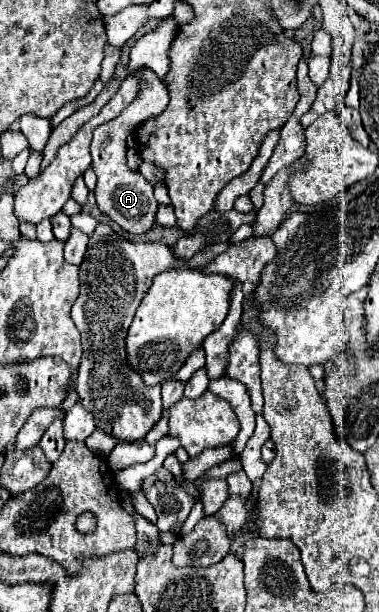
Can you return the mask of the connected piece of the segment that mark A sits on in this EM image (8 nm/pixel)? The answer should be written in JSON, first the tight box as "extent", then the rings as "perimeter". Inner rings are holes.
{"extent":[90,68,168,234],"perimeter":[[[142,68],[140,72],[142,72],[142,90],[136,102],[132,102],[118,118],[98,126],[94,130],[90,146],[91,168],[98,176],[96,184],[98,208],[102,214],[106,214],[110,220],[114,220],[122,230],[130,234],[146,234],[154,226],[158,202],[152,194],[154,186],[142,174],[136,174],[126,166],[126,138],[128,132],[134,132],[134,126],[138,122],[144,122],[150,116],[158,116],[168,102],[168,94],[166,88],[162,88],[160,78],[150,68]]]}

